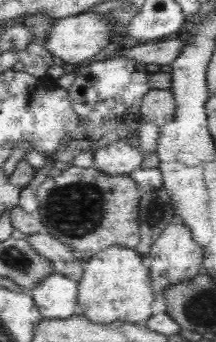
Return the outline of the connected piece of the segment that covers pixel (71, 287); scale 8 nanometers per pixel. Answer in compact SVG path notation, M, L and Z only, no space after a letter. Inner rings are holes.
M46 275L30 290L45 319L65 319L82 313L77 299L78 282L67 276Z

